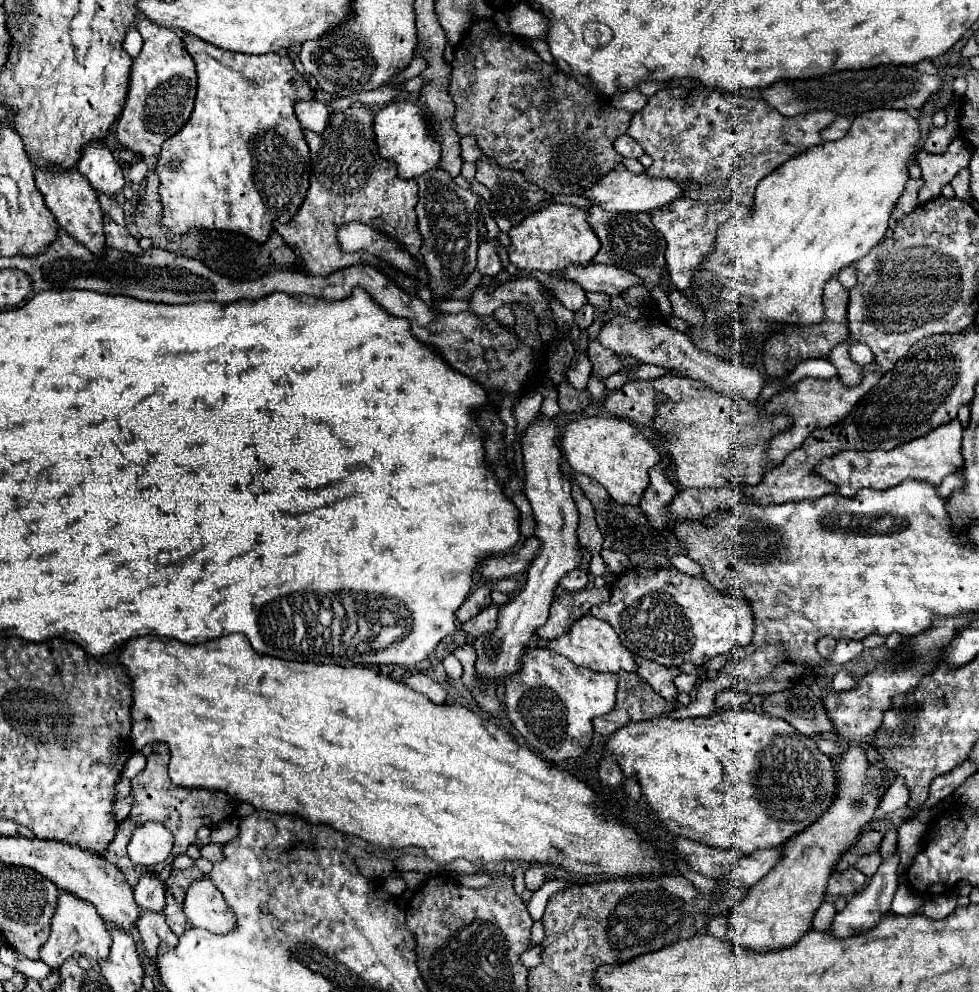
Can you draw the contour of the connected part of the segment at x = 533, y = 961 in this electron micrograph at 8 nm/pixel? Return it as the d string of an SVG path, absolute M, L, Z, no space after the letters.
M535 946L535 948L525 950L525 952L521 954L521 964L523 964L525 968L535 968L535 966L541 962L541 952L543 952L541 946Z

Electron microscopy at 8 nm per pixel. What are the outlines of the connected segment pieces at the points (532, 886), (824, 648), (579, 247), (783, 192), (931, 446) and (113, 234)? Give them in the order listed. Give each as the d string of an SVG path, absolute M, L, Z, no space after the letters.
M537 864L529 866L525 872L525 888L535 892L535 890L539 890L541 882L543 882L543 868L539 868Z
M823 636L823 638L817 642L817 650L819 650L819 654L821 654L823 658L827 658L827 656L835 650L835 644L837 644L835 638L831 638L831 636Z
M549 204L547 208L527 216L523 224L511 226L509 238L511 244L507 254L511 264L515 264L519 270L541 270L549 276L559 276L569 264L589 266L599 250L599 240L587 224L587 210L565 204Z
M879 108L879 110L871 110L871 112L865 112L861 116L857 116L851 124L851 130L847 132L845 138L841 140L835 140L835 142L821 142L819 146L815 148L809 148L807 152L803 152L803 156L797 156L797 158L791 158L787 166L775 170L771 176L765 176L757 190L755 190L755 204L753 204L753 210L751 210L751 216L749 218L729 218L725 224L719 226L717 230L717 240L715 240L715 246L713 250L707 254L707 260L701 262L699 270L695 270L695 278L693 278L693 284L685 290L681 290L683 296L691 298L693 290L695 290L695 284L701 282L701 284L711 284L711 288L715 290L721 290L717 300L727 300L729 306L739 306L735 312L731 312L727 318L723 318L723 310L717 314L713 312L713 304L707 308L705 312L705 322L703 326L693 326L689 328L689 338L691 342L707 352L707 354L715 354L719 356L721 360L725 362L731 362L731 364L737 364L737 366L755 366L757 364L757 356L763 356L763 342L771 336L771 332L779 330L779 326L807 326L807 324L819 324L823 322L823 316L825 316L825 310L823 310L823 286L825 282L831 278L831 276L837 276L841 268L849 266L849 264L855 264L857 260L861 260L875 244L879 244L887 232L887 222L889 222L889 216L891 216L891 210L897 202L897 198L901 196L903 188L905 188L905 182L909 180L909 172L907 172L907 162L913 154L917 154L917 142L919 142L919 126L917 126L917 120L913 116L909 116L909 112L905 110L885 110L885 108Z
M953 420L949 424L941 424L927 436L921 436L917 440L911 440L907 444L901 444L899 448L893 448L889 452L883 450L871 450L871 452L839 452L831 458L823 458L821 464L813 470L813 474L821 476L823 480L837 486L837 494L853 498L857 490L861 488L873 488L873 490L887 490L891 486L901 484L907 478L925 480L933 486L939 486L941 480L947 474L953 474L963 466L961 456L961 434L963 428L959 420Z
M105 218L105 236L107 236L107 246L115 248L119 252L129 252L129 254L141 254L143 250L139 248L139 242L127 232L127 228L117 226L113 220Z

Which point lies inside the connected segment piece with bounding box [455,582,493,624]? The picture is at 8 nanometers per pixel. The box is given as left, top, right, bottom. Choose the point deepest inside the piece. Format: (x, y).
(481, 597)

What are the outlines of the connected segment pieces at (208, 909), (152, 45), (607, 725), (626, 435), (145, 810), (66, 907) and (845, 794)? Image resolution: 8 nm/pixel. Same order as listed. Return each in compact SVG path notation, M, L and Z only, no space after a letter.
M207 876L189 886L183 910L191 926L205 928L213 934L227 934L237 926L235 914L225 904L223 894L211 884Z
M141 18L137 28L143 36L143 48L139 56L133 58L129 94L117 122L117 140L123 148L145 158L159 156L161 144L187 124L197 94L197 72L179 34L169 28L159 28L147 18Z
M619 672L617 704L607 716L595 718L593 728L603 736L611 736L627 722L659 718L661 714L671 712L673 708L673 702L667 702L659 694L655 694L649 684L643 684L643 680L635 676L635 672Z
M591 416L573 420L561 434L559 442L569 466L607 488L619 504L637 506L649 484L649 470L659 464L661 456L639 428L615 416Z
M155 744L153 754L147 758L147 768L131 780L131 796L135 798L131 814L119 824L119 836L115 836L115 840L111 842L111 848L107 848L107 856L103 856L107 862L111 862L117 870L121 870L125 874L131 888L137 886L139 878L145 872L145 868L135 866L127 856L127 844L137 826L153 820L153 822L163 824L167 830L171 830L171 834L175 838L173 850L171 850L171 860L175 860L175 856L185 854L187 848L197 840L197 830L201 826L215 826L227 818L231 818L239 806L231 796L227 796L225 792L219 792L219 790L197 790L197 788L175 786L171 782L171 778L167 776L167 764L169 764L167 744Z
M61 892L59 894L59 906L57 906L57 912L55 912L51 922L53 922L51 934L39 952L39 960L43 960L51 970L53 968L57 970L75 952L79 952L79 954L83 954L95 962L103 962L109 958L111 934L109 934L105 922L101 920L101 916L95 912L93 904L87 904L85 900L79 900L79 898L71 896L69 892Z
M849 746L841 754L843 760L835 762L839 776L839 796L835 796L831 808L823 814L823 820L817 820L815 826L807 828L793 840L787 840L787 856L783 864L777 864L761 882L757 882L747 898L729 914L727 940L737 952L771 952L793 946L803 934L811 930L813 916L823 904L827 880L839 862L839 858L855 844L855 836L871 822L873 812L879 804L881 792L879 786L865 786L865 772L869 762L863 748Z

